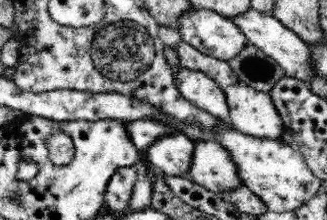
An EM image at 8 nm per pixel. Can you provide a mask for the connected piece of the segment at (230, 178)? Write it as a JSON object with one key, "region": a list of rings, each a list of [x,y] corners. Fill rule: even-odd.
{"region":[[[199,141],[187,177],[216,194],[243,185],[230,152],[217,141]]]}

